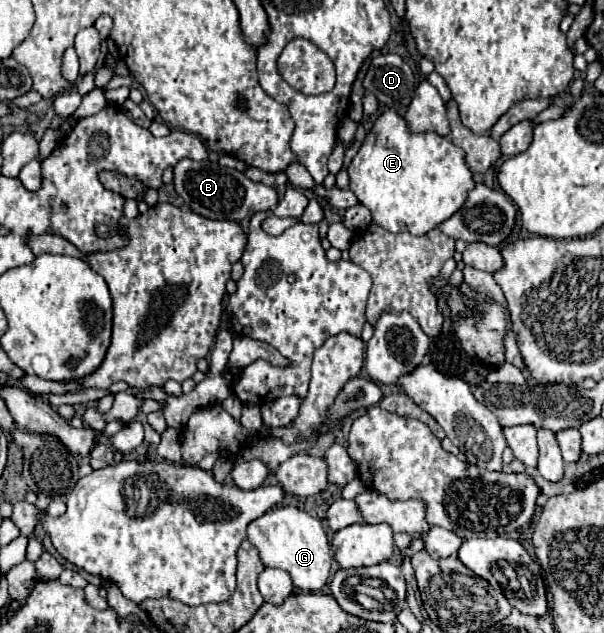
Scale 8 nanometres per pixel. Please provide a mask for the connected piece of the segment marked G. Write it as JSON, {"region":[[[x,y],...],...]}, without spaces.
{"region":[[[295,506],[271,508],[247,526],[247,540],[259,550],[263,566],[285,570],[291,576],[295,588],[305,592],[317,592],[325,586],[331,572],[333,556],[319,518],[313,518],[311,514]]]}

